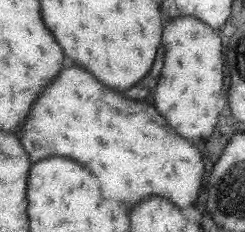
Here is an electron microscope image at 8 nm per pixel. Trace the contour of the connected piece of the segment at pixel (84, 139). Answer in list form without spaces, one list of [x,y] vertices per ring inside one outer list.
[[[68,67],[62,69],[56,79],[38,95],[34,101],[28,117],[26,117],[26,127],[20,127],[16,131],[16,139],[22,143],[26,155],[32,159],[32,163],[46,159],[48,155],[60,155],[68,157],[92,171],[96,179],[100,181],[100,193],[104,199],[118,199],[122,203],[128,203],[132,207],[140,199],[148,195],[160,195],[168,199],[174,207],[186,209],[196,201],[196,195],[202,187],[202,175],[204,175],[204,165],[198,149],[194,149],[190,143],[186,143],[180,135],[176,135],[170,127],[166,129],[164,119],[160,121],[148,121],[140,117],[138,121],[126,121],[126,113],[116,111],[112,121],[100,121],[98,119],[98,109],[96,101],[102,95],[102,85],[94,81],[94,77],[78,67]]]

